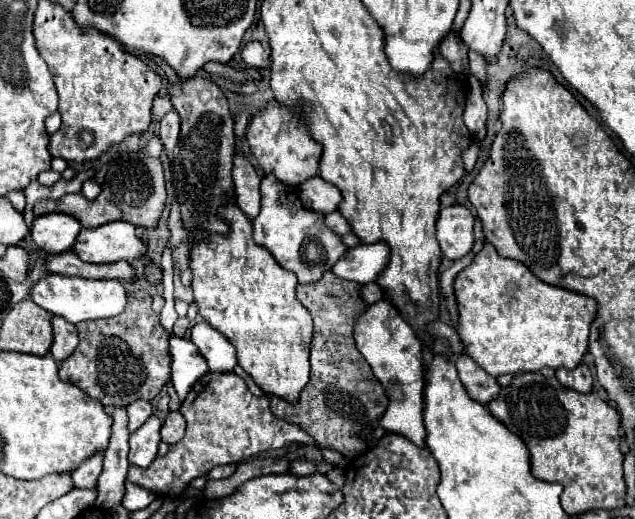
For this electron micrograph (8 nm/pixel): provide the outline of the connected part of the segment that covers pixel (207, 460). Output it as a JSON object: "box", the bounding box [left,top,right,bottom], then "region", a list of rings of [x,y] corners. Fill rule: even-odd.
{"box":[128,373,344,497],"region":[[[206,373],[202,375],[186,395],[181,403],[179,411],[186,419],[186,432],[184,439],[170,447],[166,457],[156,457],[148,469],[138,469],[130,465],[128,479],[134,483],[140,483],[142,487],[154,491],[160,497],[180,497],[186,485],[206,475],[214,465],[226,465],[226,463],[240,463],[260,451],[278,449],[288,443],[302,443],[302,445],[316,445],[322,453],[324,461],[332,467],[344,469],[344,455],[320,447],[310,435],[306,435],[298,425],[290,425],[288,421],[278,419],[270,411],[268,397],[254,397],[244,379],[240,379],[236,373]]]}

